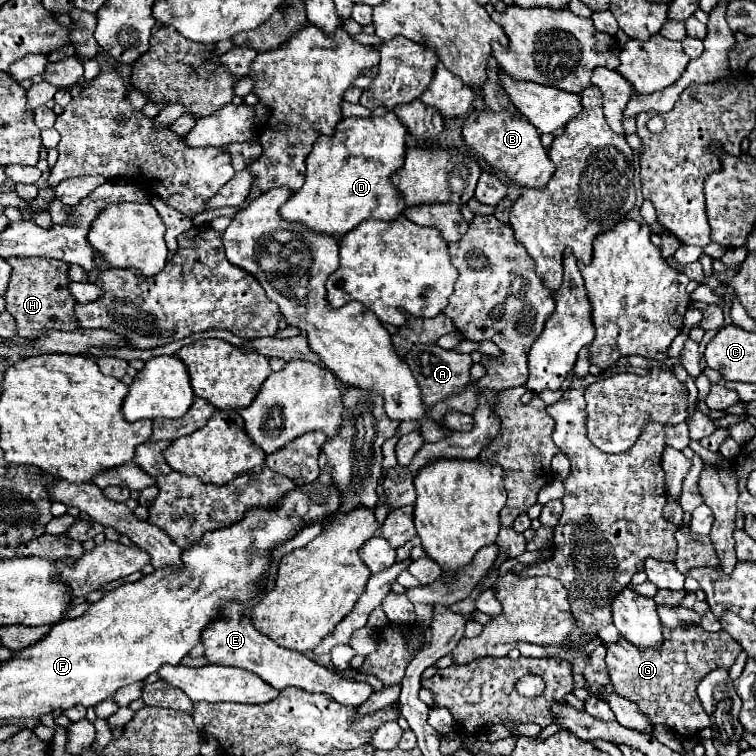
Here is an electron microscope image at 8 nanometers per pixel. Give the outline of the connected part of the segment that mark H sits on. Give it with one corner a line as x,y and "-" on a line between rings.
31,256
31,258
9,258
13,268
9,292
5,294
7,312
17,320
17,334
21,338
39,338
47,330
75,330
79,320
75,316
77,300
69,292
71,278
67,274
69,264
63,260

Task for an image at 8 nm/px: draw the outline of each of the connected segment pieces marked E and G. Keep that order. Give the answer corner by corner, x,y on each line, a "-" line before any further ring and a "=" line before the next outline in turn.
229,604
229,608
225,608
225,616
221,616
221,620
217,620
217,624
209,624
209,628
205,628
205,632
201,634
201,642
205,646
207,662
221,664
221,666
239,666
243,670
255,672
269,686
273,686
277,690
293,686
293,688
301,688
305,692
327,692
339,704
345,704
349,708
359,708
373,694
373,688
369,684
345,680
345,678
333,674
329,668
315,664
305,654
289,652
289,650
277,646
265,634
255,630
255,626
251,622
251,614
250,608
240,604
=
689,624
689,626
677,626
667,628
663,626
663,644
657,648
639,648
625,638
619,638
617,642
607,646
607,672
613,684
615,694
635,702
639,710
649,718
651,724
665,724
679,732
683,738
695,736
699,730
707,728
709,716
701,706
701,700
697,696
697,684
703,680
705,674
709,674
715,668
731,668
737,654
741,652
741,646
727,634
727,632
707,632
701,626

